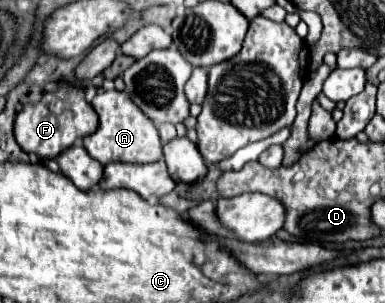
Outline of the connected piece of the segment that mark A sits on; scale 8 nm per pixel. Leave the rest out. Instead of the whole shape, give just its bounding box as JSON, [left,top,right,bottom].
[84,88,162,164]

